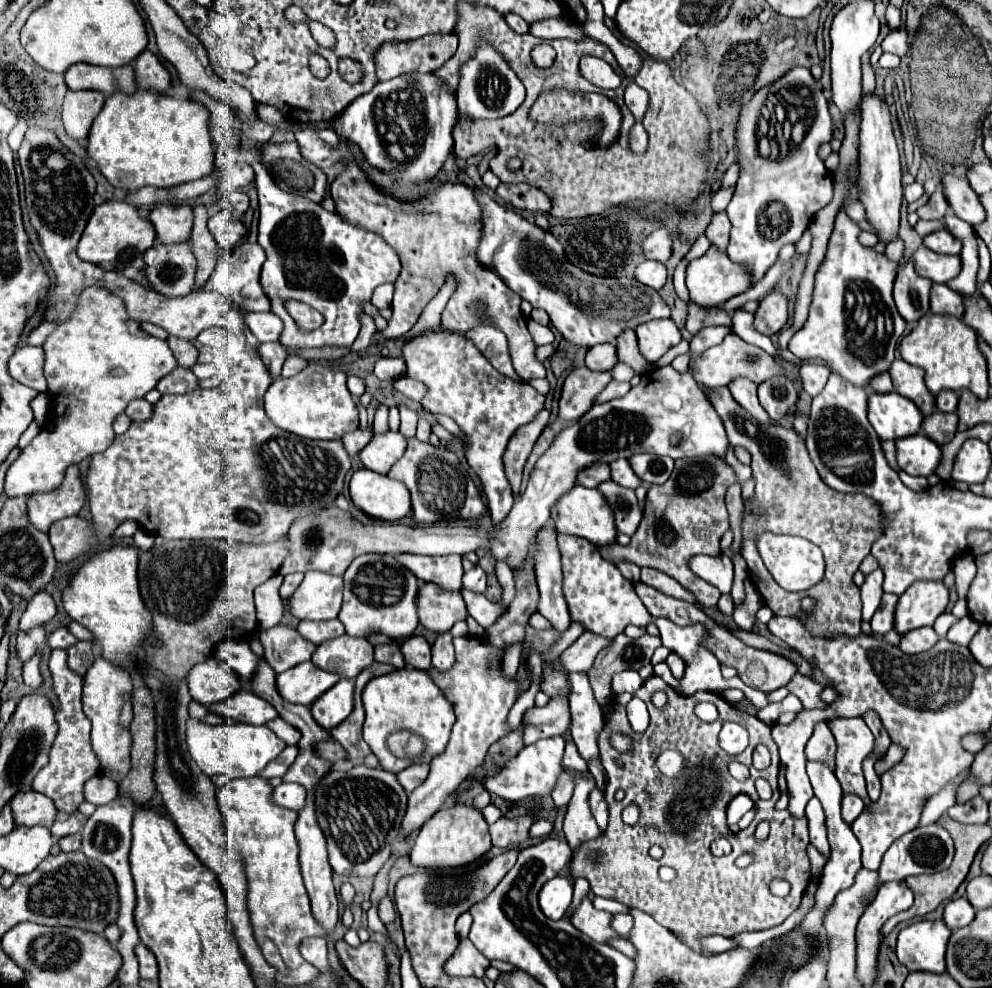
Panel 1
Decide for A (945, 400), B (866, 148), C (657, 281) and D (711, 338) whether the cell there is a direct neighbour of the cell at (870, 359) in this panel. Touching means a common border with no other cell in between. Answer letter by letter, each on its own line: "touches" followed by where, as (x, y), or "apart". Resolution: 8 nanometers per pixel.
A: apart
B: touches (859, 180)
C: apart
D: apart

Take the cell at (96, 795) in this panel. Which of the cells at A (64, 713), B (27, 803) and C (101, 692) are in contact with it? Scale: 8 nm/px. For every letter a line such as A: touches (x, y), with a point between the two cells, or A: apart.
A: touches (85, 784)
B: apart
C: touches (110, 777)

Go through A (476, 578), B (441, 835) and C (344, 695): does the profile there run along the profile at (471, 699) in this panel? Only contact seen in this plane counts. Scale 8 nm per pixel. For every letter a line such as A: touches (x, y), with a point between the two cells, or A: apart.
A: apart
B: touches (428, 819)
C: apart

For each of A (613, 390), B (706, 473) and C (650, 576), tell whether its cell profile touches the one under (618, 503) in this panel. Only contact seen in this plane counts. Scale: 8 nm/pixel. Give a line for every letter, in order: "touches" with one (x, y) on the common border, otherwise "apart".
A: apart
B: touches (637, 528)
C: apart

